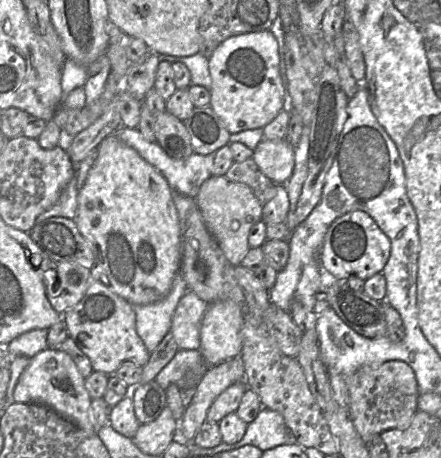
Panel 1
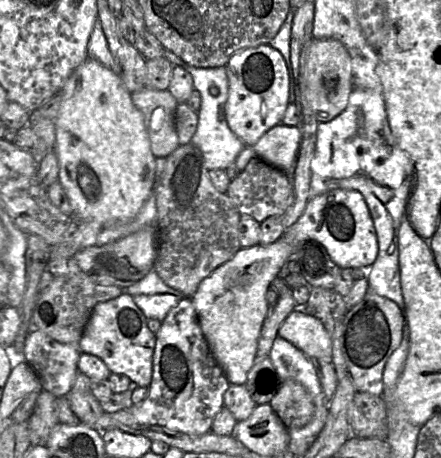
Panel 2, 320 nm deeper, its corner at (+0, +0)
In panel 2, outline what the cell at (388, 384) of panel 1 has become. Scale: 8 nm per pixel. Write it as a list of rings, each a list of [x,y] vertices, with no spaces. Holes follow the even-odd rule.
[[[370,288],[362,301],[347,312],[342,324],[340,346],[357,392],[382,396],[384,367],[399,347],[403,332],[404,317],[400,308],[395,302],[377,295]]]

